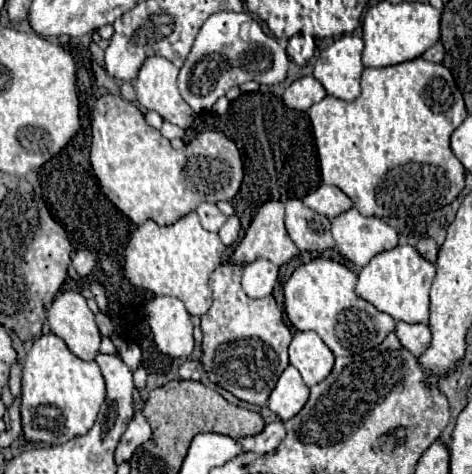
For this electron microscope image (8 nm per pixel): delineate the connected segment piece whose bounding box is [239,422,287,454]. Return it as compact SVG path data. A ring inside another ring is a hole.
M271 422L267 424L267 428L263 428L263 432L255 434L255 436L247 436L241 438L239 444L247 450L247 452L257 452L257 454L267 454L273 448L277 448L277 444L285 438L287 430L283 422Z

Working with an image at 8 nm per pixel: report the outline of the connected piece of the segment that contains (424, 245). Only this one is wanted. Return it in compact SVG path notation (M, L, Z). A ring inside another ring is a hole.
M423 238L423 240L419 240L417 250L421 252L423 258L427 258L427 260L431 260L431 262L437 260L437 250L439 250L439 248L437 248L437 244L435 244L433 238Z

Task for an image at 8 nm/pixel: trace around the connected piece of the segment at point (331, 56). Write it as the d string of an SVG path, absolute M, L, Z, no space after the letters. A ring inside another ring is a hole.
M343 34L319 54L313 76L323 84L327 94L341 100L355 100L361 94L361 52L363 40L357 34Z

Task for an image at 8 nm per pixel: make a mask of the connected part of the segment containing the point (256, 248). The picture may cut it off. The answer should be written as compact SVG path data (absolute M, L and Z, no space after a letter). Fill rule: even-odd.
M280 200L265 202L251 220L243 240L233 252L233 262L249 264L257 258L267 258L281 266L299 254L297 246L285 230L284 203Z

